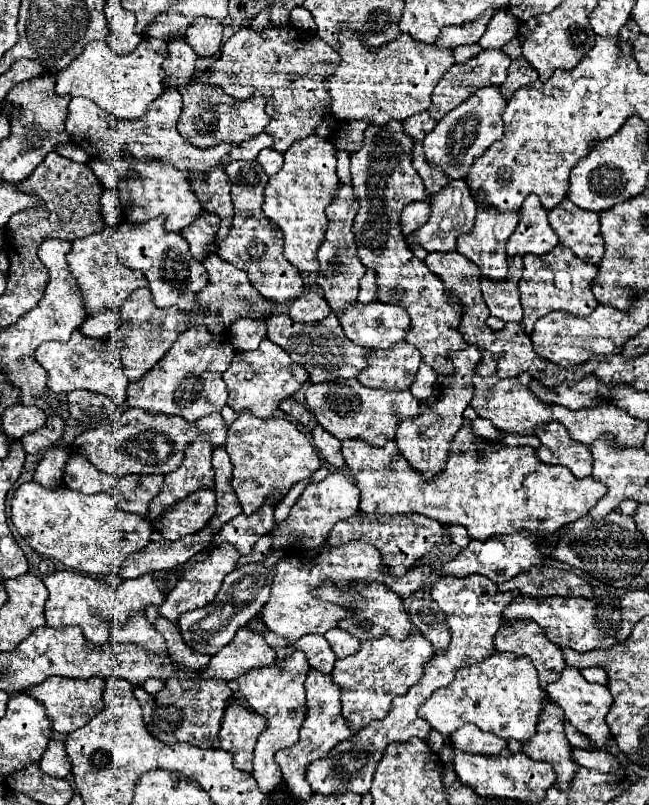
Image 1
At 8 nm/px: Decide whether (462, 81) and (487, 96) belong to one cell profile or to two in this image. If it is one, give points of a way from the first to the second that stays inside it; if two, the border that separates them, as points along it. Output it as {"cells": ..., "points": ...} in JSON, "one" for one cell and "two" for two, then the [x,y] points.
{"cells":"two","points":[[437,122],[441,121],[452,109],[461,105],[467,98],[470,98],[470,95],[473,95],[478,89],[487,86],[501,86]]}

